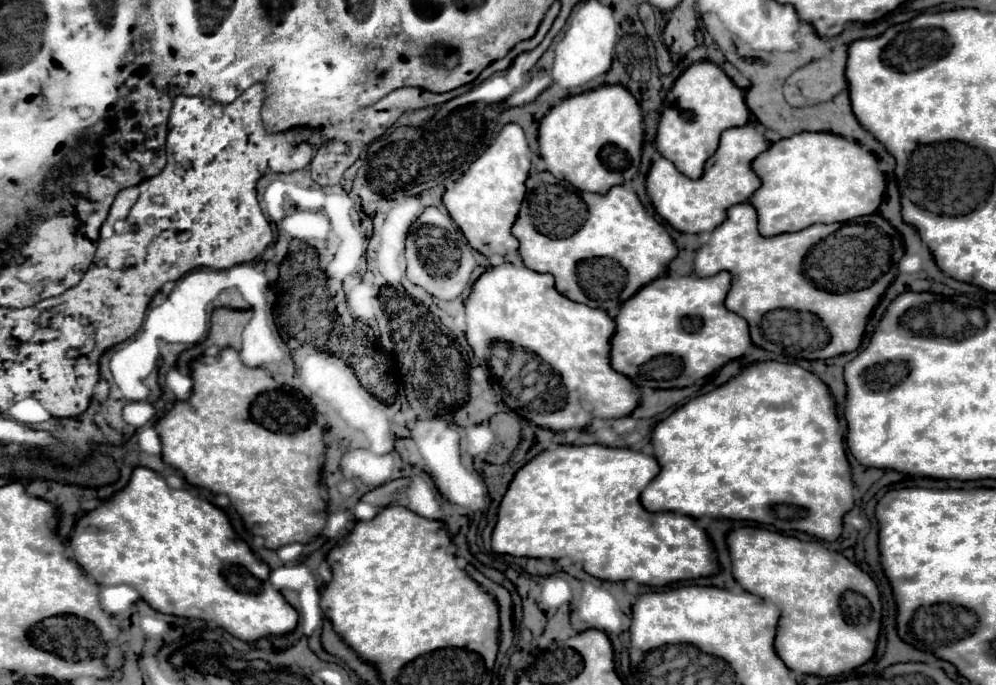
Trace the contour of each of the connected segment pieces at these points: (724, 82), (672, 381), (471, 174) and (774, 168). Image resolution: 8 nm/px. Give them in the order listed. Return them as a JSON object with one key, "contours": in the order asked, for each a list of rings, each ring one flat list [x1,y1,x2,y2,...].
{"contours":[[[709,61,689,65,673,83,663,99,655,145,657,151,669,159,679,173,699,179,703,163,715,153,719,135,725,129,747,125,749,109,745,105,743,91,723,73,721,67]],[[727,271,717,273,713,277,657,277,655,281,643,285,631,299,621,303,621,309,613,319,615,333,609,343,611,367,617,373,629,377,637,387,683,389,709,377,721,365,739,359,751,347,751,337,747,331,747,323,743,323,739,315,723,307,723,299,729,291,729,285,731,275]],[[507,123,499,135,495,137,495,141,483,151,481,157,477,157,469,169,453,183,453,187,445,189,443,193,443,205,447,207,451,219,459,225,459,229,463,231,463,235,467,237,467,241,471,243,471,247,475,247,479,253,483,255,505,255,507,251,517,251,519,241,511,235,511,223,515,223,515,215,519,213,519,203,523,201,523,183,529,175,529,167,531,167,531,155,529,155,529,145,525,139,523,129,517,123]],[[797,133,771,143,751,161,761,185,749,203,759,217,759,235,801,231,815,223,845,223,879,209,885,179,867,147,833,133]]]}

